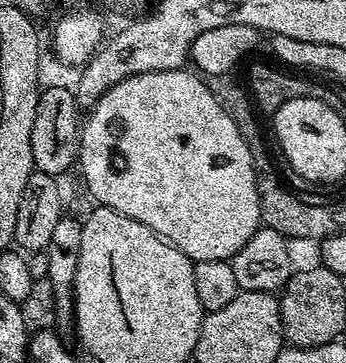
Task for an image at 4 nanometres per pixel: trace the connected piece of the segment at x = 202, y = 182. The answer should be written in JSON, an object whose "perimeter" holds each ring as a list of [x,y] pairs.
{"perimeter":[[[189,69],[165,70],[164,72],[144,72],[142,75],[134,75],[116,84],[110,91],[100,96],[96,105],[89,107],[87,116],[80,126],[80,145],[78,148],[77,165],[82,166],[82,178],[90,189],[90,194],[97,205],[107,206],[140,224],[144,224],[152,232],[156,232],[166,242],[170,242],[180,252],[184,252],[195,263],[200,260],[229,260],[234,257],[248,240],[262,226],[262,213],[260,212],[260,200],[258,199],[258,177],[254,175],[252,164],[252,152],[240,136],[240,128],[224,112],[222,105],[212,96],[209,85],[197,73]]]}

